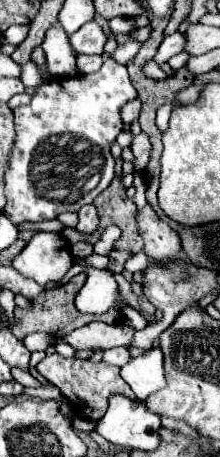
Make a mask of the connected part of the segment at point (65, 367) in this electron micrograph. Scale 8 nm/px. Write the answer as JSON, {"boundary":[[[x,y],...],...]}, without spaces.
{"boundary":[[[50,354],[46,358],[40,360],[40,364],[36,366],[36,370],[48,378],[72,404],[74,412],[80,414],[86,420],[94,420],[98,422],[106,408],[108,408],[108,396],[112,392],[122,394],[129,398],[129,386],[120,378],[120,368],[118,366],[110,366],[106,362],[92,362],[92,360],[76,360],[76,358],[64,358],[60,354]]]}

